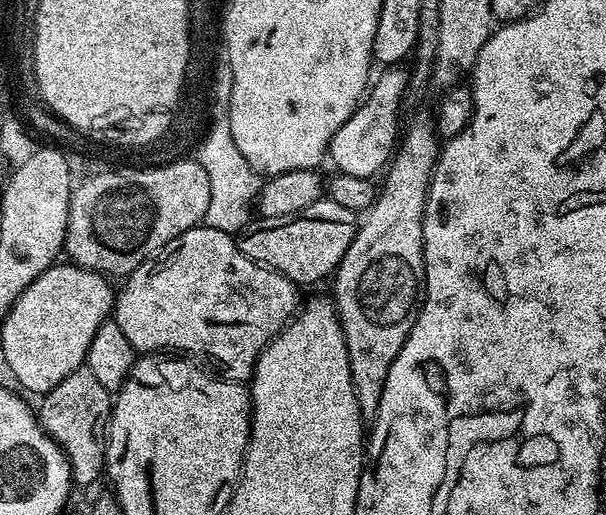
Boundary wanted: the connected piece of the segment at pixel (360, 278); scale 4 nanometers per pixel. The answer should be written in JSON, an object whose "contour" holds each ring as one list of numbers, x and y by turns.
{"contour":[[415,118,409,130,404,130,384,172,385,183,380,184,376,200,360,218,355,239,332,278,332,299,347,343,355,395,365,419,376,417,387,371,421,310,425,287,425,200,438,152,434,118]]}

